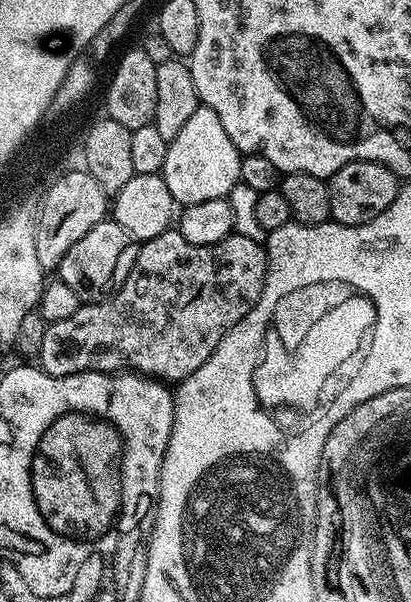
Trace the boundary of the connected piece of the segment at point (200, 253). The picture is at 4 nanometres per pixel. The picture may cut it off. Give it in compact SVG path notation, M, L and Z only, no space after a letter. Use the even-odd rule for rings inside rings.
M167 231L156 239L143 241L138 250L138 258L134 264L134 269L130 272L130 280L127 281L121 291L114 294L112 299L79 304L76 315L72 315L69 319L60 319L60 323L49 323L45 326L46 330L42 333L42 350L38 353L39 359L42 360L39 361L40 368L53 377L75 377L78 373L116 375L126 370L133 371L138 375L158 375L154 373L158 373L163 369L164 372L170 373L174 383L180 383L185 377L195 373L214 354L218 344L222 342L223 337L231 327L238 324L246 314L254 310L254 305L262 294L262 288L266 285L267 264L263 242L253 241L250 238L237 235L228 236L223 241L215 243L215 245L193 245L188 243L188 239L184 239L184 235L177 231ZM158 357L167 357L170 361L166 361L162 365L162 361Z

